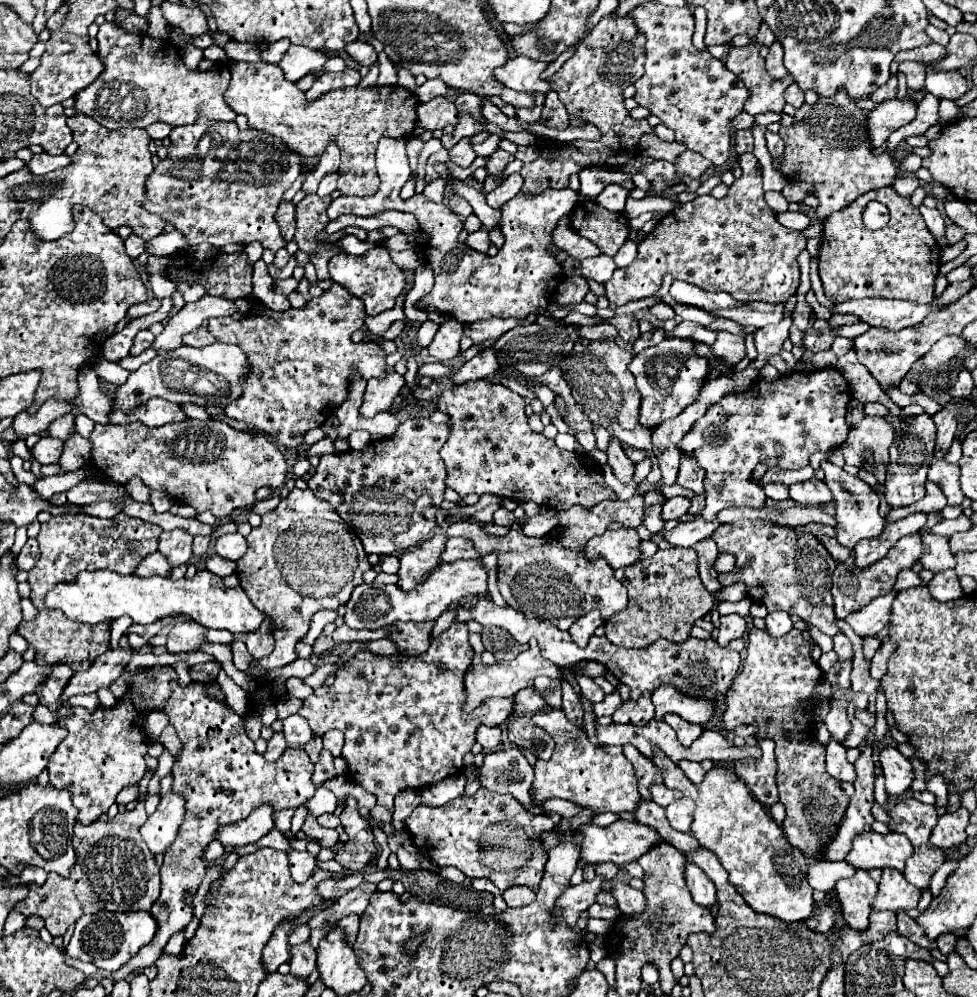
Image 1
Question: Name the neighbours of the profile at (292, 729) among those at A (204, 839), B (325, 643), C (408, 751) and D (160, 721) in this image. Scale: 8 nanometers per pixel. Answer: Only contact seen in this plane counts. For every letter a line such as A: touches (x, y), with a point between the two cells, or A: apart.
A: touches (294, 747)
B: apart
C: touches (307, 722)
D: apart

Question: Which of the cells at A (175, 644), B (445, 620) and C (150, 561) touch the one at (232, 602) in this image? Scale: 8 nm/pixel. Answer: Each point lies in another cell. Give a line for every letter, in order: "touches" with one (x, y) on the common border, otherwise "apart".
A: touches (200, 624)
B: apart
C: touches (150, 575)

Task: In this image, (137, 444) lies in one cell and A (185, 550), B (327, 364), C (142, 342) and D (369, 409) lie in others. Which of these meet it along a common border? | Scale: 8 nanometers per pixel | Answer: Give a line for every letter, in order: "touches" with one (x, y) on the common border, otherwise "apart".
A: apart
B: touches (267, 435)
C: apart
D: apart

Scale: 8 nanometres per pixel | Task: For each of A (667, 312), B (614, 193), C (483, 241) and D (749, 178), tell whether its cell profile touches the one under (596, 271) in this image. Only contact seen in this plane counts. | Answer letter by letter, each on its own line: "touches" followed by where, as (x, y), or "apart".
A: apart
B: apart
C: apart
D: touches (611, 276)

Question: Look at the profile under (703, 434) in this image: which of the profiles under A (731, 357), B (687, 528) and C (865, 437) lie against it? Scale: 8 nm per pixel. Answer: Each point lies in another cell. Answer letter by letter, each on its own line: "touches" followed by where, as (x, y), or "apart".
A: apart
B: touches (706, 519)
C: touches (846, 423)

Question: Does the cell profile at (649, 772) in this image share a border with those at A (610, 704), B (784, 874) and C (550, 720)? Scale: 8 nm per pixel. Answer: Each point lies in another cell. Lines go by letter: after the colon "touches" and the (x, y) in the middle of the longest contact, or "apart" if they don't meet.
A: apart
B: touches (659, 769)
C: touches (634, 771)

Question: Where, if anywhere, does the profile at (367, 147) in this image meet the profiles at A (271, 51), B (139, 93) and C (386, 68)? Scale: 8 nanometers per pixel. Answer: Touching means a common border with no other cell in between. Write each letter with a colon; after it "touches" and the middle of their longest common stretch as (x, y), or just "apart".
A: touches (270, 62)
B: touches (225, 92)
C: touches (386, 85)

